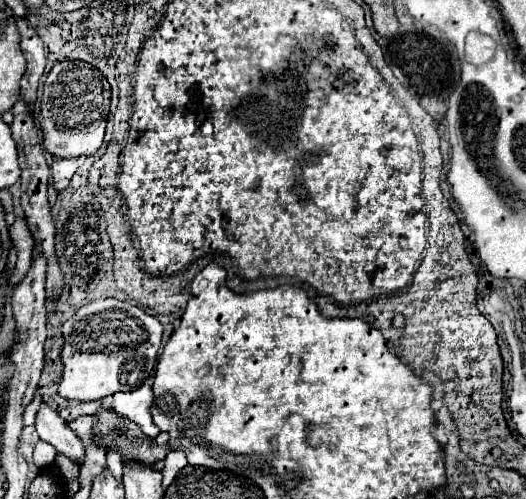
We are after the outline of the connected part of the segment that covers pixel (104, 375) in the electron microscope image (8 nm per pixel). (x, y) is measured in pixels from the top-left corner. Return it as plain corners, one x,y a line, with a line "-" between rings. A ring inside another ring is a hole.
97,299
81,307
67,323
63,325
63,377
59,383
59,395
69,401
97,401
117,391
133,391
141,387
157,365
157,355
161,347
163,325
157,317
147,315
143,309
123,303
117,299

